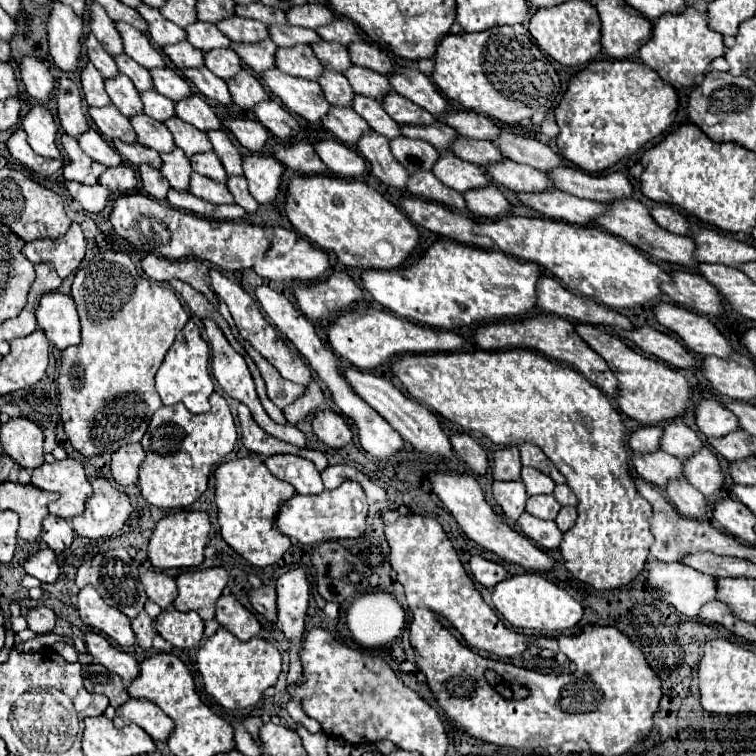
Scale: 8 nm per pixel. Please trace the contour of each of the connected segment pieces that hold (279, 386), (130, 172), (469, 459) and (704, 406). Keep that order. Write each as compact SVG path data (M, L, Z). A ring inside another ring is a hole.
M250 355L254 359L254 363L260 369L260 375L266 383L266 391L268 391L268 399L278 405L280 409L284 409L286 405L294 403L294 399L298 399L304 393L302 385L296 385L288 379L282 379L282 375L278 375L278 371L274 371L274 367L270 367L270 363L266 363L266 359L262 359L262 355Z
M118 165L118 167L106 167L98 181L106 187L110 187L112 193L130 193L136 189L136 173L132 167Z
M456 433L450 437L454 451L458 453L458 457L470 465L470 469L478 475L484 475L488 471L488 455L484 453L484 449L470 437L464 433Z
M704 399L694 409L698 429L706 437L722 437L738 429L738 419L714 399Z

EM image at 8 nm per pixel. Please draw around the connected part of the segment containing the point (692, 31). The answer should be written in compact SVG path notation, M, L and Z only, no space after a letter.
M686 7L680 15L662 15L652 29L652 37L640 47L640 59L654 69L666 83L678 83L682 87L694 85L696 77L708 71L708 65L724 55L724 39L716 31L710 31L706 23L706 13Z

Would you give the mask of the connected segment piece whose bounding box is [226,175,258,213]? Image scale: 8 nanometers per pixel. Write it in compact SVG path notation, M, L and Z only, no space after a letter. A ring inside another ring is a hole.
M228 175L228 181L226 181L226 187L228 191L232 193L236 205L240 205L242 209L246 209L248 213L254 213L258 209L258 203L254 201L254 197L250 195L248 187L246 187L246 179L244 177L238 177L238 175Z

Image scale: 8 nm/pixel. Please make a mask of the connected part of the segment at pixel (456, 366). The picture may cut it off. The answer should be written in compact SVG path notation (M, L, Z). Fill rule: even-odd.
M462 349L462 351L454 351L454 355L406 355L406 359L396 359L392 365L390 365L392 373L400 379L400 383L406 387L406 391L416 399L420 401L422 405L426 403L428 407L432 407L436 413L440 413L446 421L452 421L456 425L460 425L462 429L466 431L480 431L484 437L488 437L492 443L496 445L514 445L514 443L534 443L538 445L550 459L552 463L558 467L558 471L566 477L568 481L568 487L574 491L574 495L580 499L578 503L578 519L576 519L576 525L564 533L564 539L562 543L558 545L558 551L564 559L564 565L568 569L568 573L582 581L582 583L588 583L592 585L594 589L598 591L606 591L606 589L618 589L618 587L624 587L628 585L642 569L644 569L644 563L648 559L648 549L654 541L652 533L650 533L650 515L652 515L652 507L650 503L638 495L636 491L636 485L630 477L630 471L628 471L628 455L626 455L626 427L624 427L624 421L622 421L622 415L610 405L608 397L598 389L594 387L592 383L588 383L588 379L584 379L584 375L580 375L576 369L564 365L564 363L558 363L558 361L552 361L532 349L500 349L500 351L484 351L484 349Z

